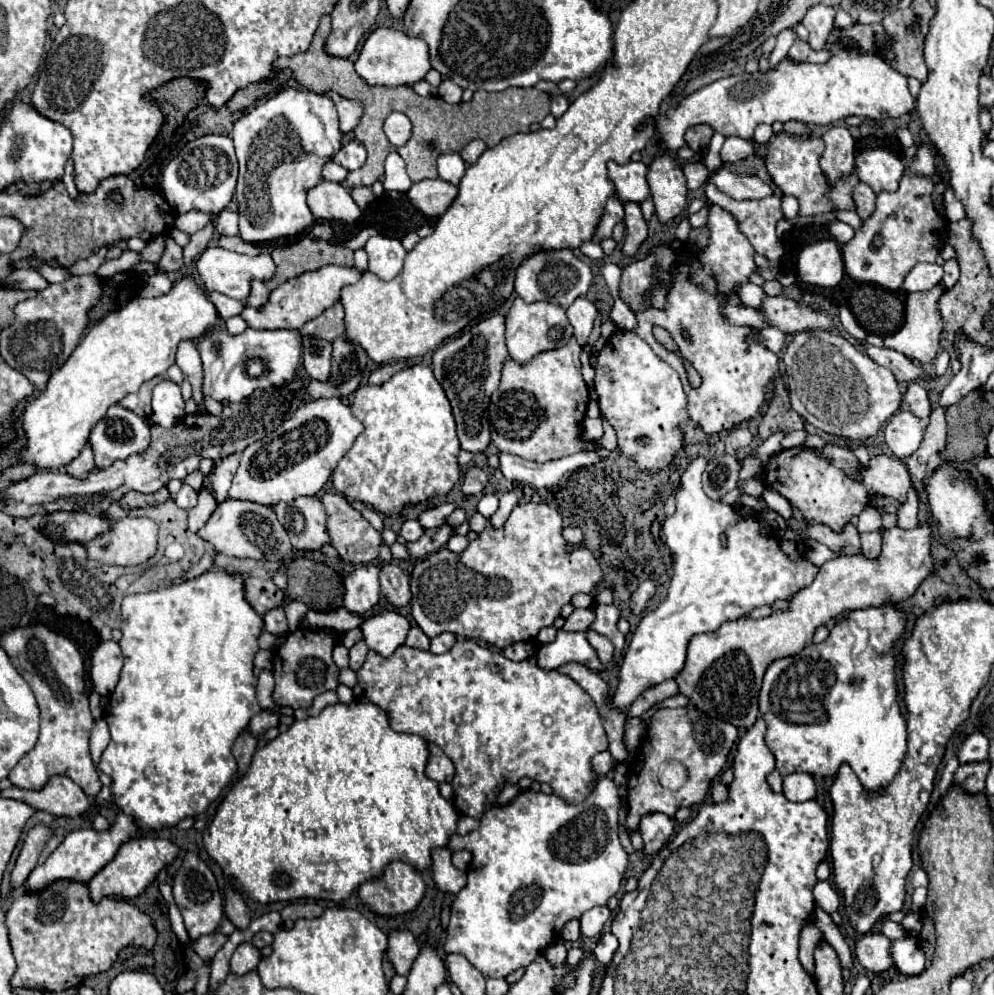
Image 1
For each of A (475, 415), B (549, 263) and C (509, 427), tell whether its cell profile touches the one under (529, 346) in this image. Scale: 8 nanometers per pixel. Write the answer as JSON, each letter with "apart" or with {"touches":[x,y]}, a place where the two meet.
{"A":{"touches":[504,337]},"B":{"touches":[541,300]},"C":{"touches":[539,352]}}

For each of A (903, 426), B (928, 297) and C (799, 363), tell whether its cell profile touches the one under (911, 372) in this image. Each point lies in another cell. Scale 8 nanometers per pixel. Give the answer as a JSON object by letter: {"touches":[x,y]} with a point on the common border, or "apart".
{"A":"apart","B":{"touches":[898,352]},"C":{"touches":[882,366]}}

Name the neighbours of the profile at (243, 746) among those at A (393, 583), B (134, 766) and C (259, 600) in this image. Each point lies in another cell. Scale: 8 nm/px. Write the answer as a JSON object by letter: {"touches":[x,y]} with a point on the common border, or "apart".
{"A":"apart","B":{"touches":[233,753]},"C":"apart"}

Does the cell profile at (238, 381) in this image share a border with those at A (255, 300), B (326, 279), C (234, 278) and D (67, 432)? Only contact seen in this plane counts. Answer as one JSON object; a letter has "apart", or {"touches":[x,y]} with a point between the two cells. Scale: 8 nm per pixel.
{"A":"apart","B":{"touches":[272,329]},"C":"apart","D":{"touches":[205,332]}}

